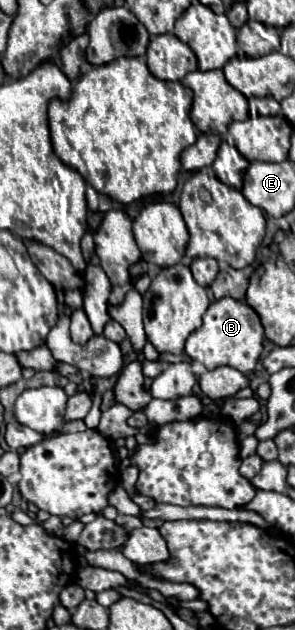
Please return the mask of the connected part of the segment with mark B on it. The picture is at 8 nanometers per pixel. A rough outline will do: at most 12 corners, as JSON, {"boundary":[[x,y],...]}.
{"boundary":[[216,299],[186,355],[250,375],[264,329],[238,299]]}

